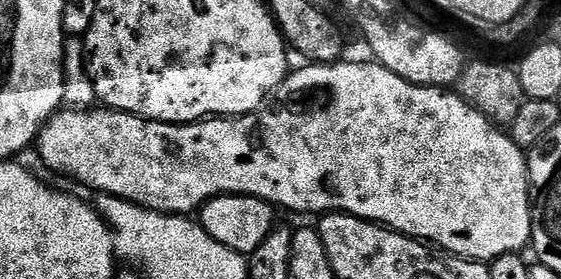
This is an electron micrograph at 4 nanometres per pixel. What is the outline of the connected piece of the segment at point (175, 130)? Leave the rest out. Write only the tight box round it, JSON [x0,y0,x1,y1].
[36,60,532,263]

